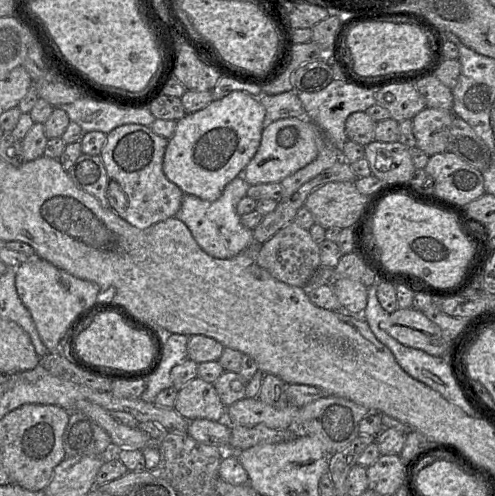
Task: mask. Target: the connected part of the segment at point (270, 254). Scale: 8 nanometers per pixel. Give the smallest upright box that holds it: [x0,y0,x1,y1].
[257,221,321,288]

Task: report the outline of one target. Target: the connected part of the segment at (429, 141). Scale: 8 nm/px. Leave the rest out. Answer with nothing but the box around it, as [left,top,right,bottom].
[412,107,454,156]

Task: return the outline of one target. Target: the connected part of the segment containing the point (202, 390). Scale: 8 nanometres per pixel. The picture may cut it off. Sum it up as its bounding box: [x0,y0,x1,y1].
[173,377,227,421]

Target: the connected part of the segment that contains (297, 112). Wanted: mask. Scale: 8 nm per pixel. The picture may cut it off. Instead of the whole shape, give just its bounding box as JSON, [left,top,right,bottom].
[259,90,305,122]

